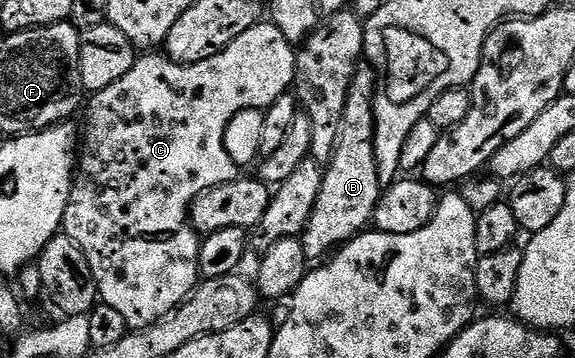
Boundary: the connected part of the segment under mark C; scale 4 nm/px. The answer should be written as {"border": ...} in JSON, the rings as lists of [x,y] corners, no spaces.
{"border":[[[259,21],[255,27],[240,33],[236,41],[229,43],[223,51],[208,57],[204,61],[195,63],[174,63],[166,58],[162,53],[146,53],[143,57],[135,58],[132,69],[120,77],[120,81],[115,81],[108,85],[108,89],[100,89],[89,96],[85,104],[86,111],[86,131],[80,135],[80,154],[76,159],[76,170],[74,173],[74,183],[70,187],[68,205],[64,209],[62,218],[62,231],[88,257],[88,265],[92,269],[92,277],[98,286],[98,293],[101,302],[112,305],[124,317],[127,328],[137,329],[152,325],[172,309],[176,309],[180,304],[189,299],[194,288],[200,282],[198,274],[198,248],[200,246],[200,236],[193,227],[190,226],[190,207],[208,189],[216,185],[224,185],[228,181],[239,178],[240,168],[228,157],[228,149],[224,149],[224,133],[236,117],[244,109],[265,109],[274,104],[280,96],[287,94],[294,85],[294,70],[296,69],[296,47],[280,33],[280,29],[272,21]]]}

